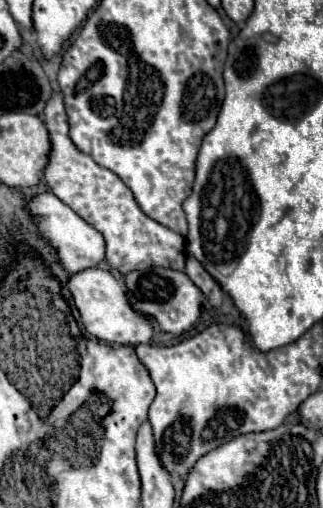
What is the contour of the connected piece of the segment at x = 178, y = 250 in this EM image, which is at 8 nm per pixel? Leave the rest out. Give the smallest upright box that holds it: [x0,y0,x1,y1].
[45,93,185,273]

